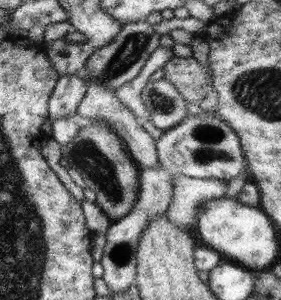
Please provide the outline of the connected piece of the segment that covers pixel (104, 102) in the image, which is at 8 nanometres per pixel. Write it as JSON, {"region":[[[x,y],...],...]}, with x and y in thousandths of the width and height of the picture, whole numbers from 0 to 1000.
{"region":[[[306,243],[288,250],[310,300],[299,323],[285,333],[285,347],[270,353],[270,383],[306,390],[313,400],[352,397],[377,407],[391,427],[406,430],[438,477],[459,523],[484,537],[498,557],[555,557],[562,533],[555,533],[552,470],[534,457],[520,437],[488,410],[484,390],[470,370],[456,370],[406,317],[399,290],[370,290],[356,277],[342,277],[335,263],[306,263]]]}

